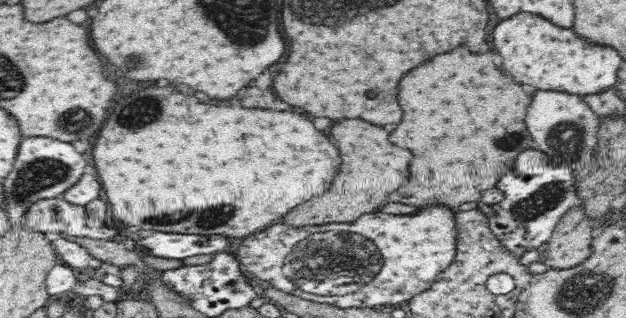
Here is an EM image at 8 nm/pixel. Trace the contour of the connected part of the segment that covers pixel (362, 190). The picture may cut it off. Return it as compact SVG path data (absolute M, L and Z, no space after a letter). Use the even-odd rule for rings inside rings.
M352 119L334 125L330 137L336 141L336 147L342 157L340 173L332 179L332 185L324 191L324 195L316 195L316 199L308 199L306 203L294 207L276 223L289 229L328 223L352 223L360 215L372 213L380 205L388 203L388 195L396 191L396 187L406 183L410 155L404 149L392 147L388 143L388 133L384 129Z

